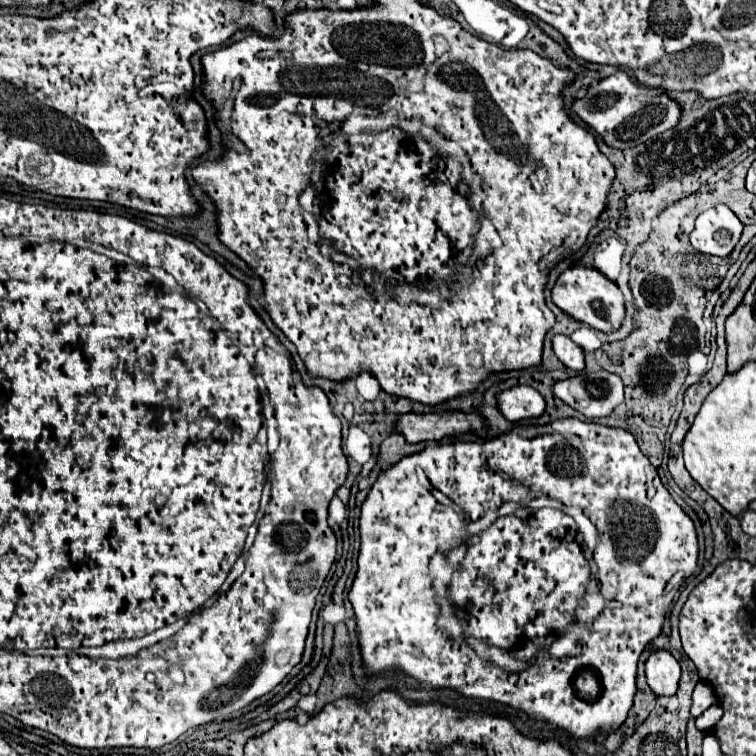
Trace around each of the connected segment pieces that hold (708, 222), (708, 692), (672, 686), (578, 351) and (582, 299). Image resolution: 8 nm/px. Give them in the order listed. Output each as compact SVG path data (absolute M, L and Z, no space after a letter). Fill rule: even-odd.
M716 206L696 218L690 242L696 250L712 256L728 256L740 240L744 224L728 206Z
M698 682L696 688L694 688L694 698L692 698L690 714L692 714L694 718L698 718L708 706L714 704L714 700L716 700L716 696L714 696L712 686L708 686L708 684L704 684L704 682Z
M654 650L646 660L648 686L656 696L674 696L678 690L680 664L666 650Z
M556 334L554 340L552 340L552 346L554 346L554 352L556 352L558 360L566 368L576 370L576 372L584 370L584 350L578 344L574 344L568 336Z
M572 266L560 274L560 278L556 280L556 286L552 288L552 302L562 312L572 316L576 322L588 324L590 328L600 330L604 334L616 332L622 326L622 320L626 316L624 296L620 288L598 270L588 270L584 266Z

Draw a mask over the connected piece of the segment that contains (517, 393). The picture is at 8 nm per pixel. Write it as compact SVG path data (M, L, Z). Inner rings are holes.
M516 386L498 396L498 406L510 422L538 418L546 410L546 400L530 386Z

